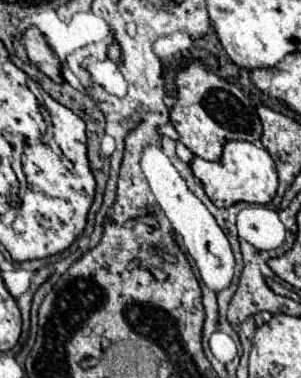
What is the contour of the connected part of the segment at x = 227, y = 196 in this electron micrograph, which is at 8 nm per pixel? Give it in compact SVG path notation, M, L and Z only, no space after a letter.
M228 141L224 145L224 153L222 153L220 161L212 163L212 161L204 161L200 157L194 157L190 167L192 167L194 177L198 177L202 181L206 195L212 199L212 203L216 207L230 207L238 201L266 205L276 195L278 175L276 175L276 165L274 165L272 157L268 155L266 149L262 149L254 143L248 143L248 141L242 141L242 143Z

